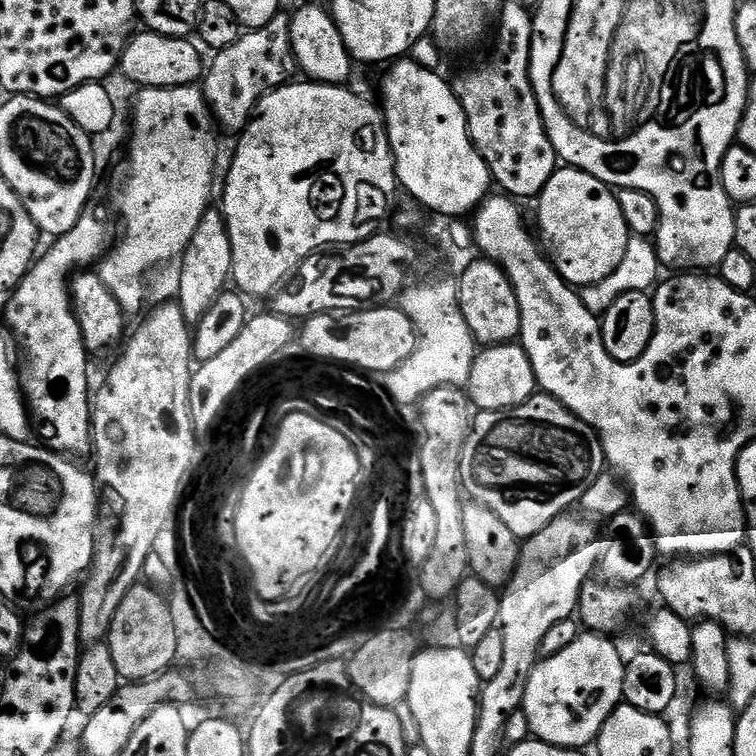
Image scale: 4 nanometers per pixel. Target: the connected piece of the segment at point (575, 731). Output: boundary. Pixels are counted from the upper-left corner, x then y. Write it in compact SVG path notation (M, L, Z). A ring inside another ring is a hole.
M585 631L566 650L559 654L545 656L534 666L530 682L526 682L524 707L522 709L529 733L535 739L553 744L559 748L583 750L591 745L603 733L604 723L612 717L612 711L621 704L624 698L624 665L625 657L620 657L615 639L604 634Z

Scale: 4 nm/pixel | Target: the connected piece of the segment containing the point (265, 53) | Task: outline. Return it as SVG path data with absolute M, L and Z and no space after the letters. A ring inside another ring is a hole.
M284 14L270 18L266 26L245 31L234 46L221 48L213 56L216 57L210 60L202 77L204 100L215 123L233 134L248 127L248 121L267 92L289 83L298 72L290 42L290 19Z

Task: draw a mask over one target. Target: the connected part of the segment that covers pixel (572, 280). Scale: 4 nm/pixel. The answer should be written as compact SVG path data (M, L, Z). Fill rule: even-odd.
M560 166L540 191L538 203L540 209L536 216L540 219L539 239L543 251L566 283L573 286L597 284L618 270L630 233L613 189L582 170Z

